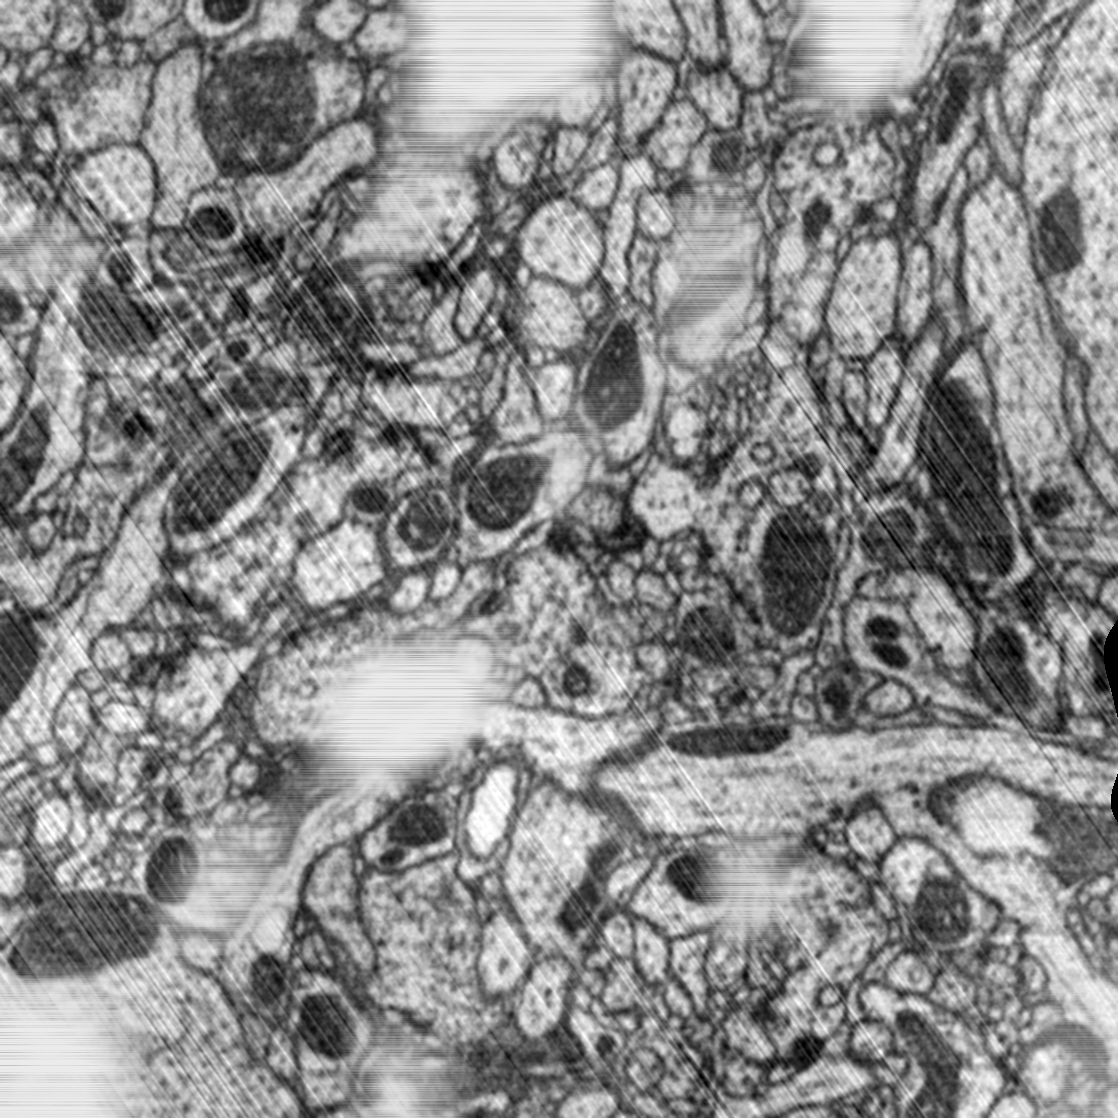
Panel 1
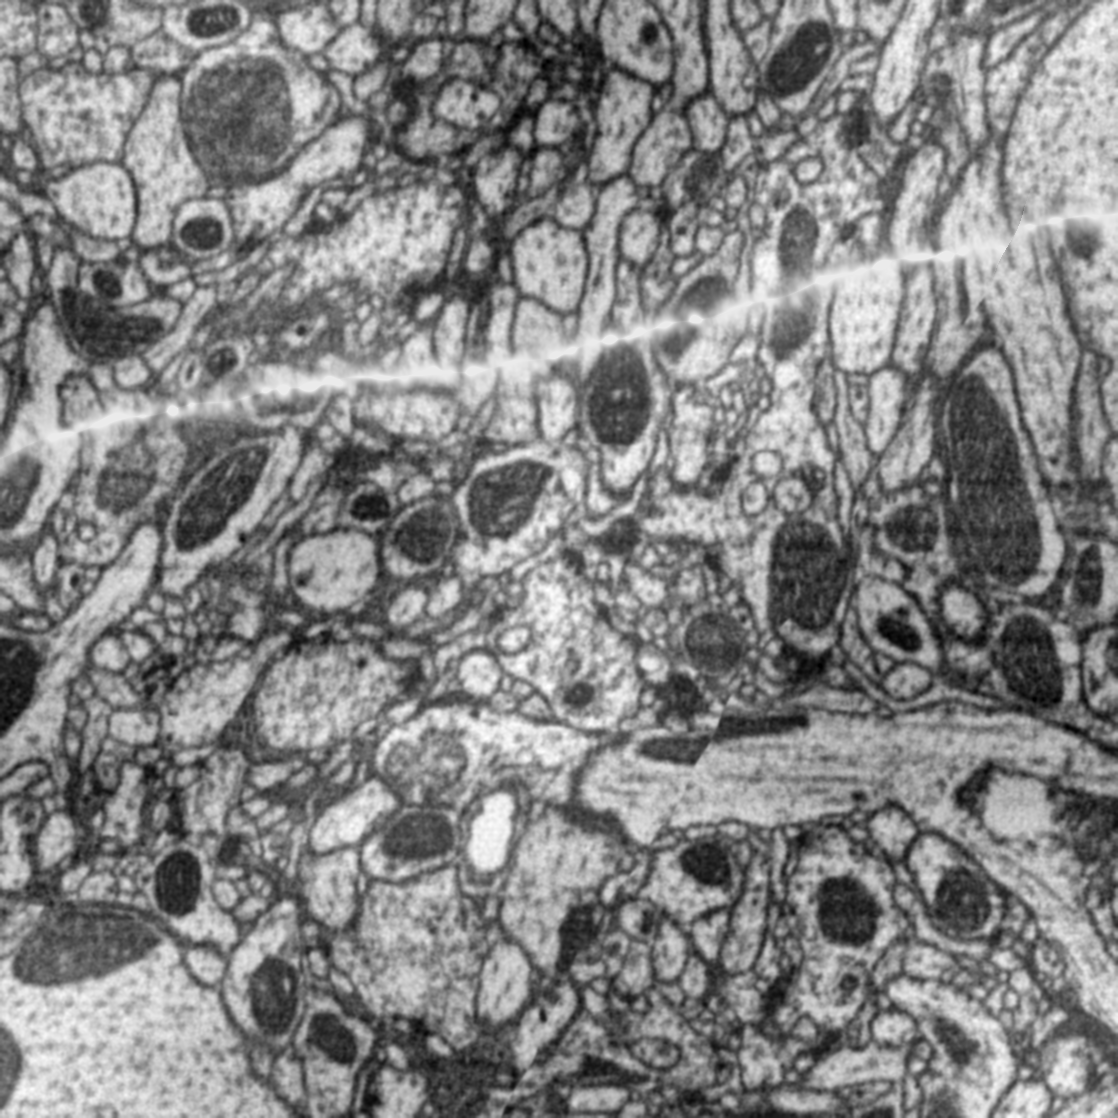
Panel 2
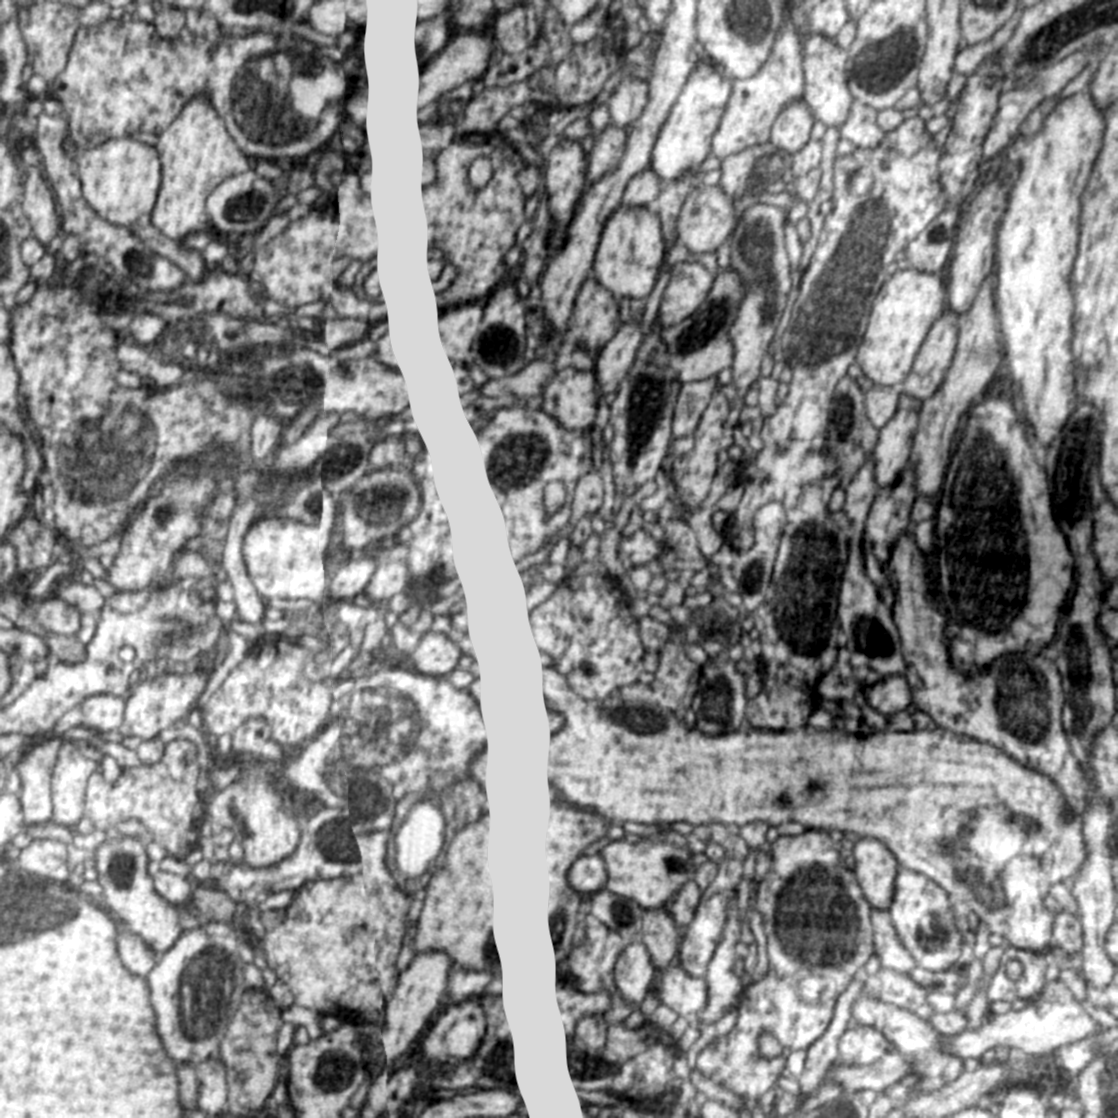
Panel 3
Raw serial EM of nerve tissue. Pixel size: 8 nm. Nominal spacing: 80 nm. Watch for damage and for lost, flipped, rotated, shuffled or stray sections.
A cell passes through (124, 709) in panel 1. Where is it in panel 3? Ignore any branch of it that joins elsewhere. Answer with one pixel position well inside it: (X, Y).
(107, 714)

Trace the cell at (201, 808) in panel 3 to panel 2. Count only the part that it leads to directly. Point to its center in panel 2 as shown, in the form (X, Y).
(202, 809)

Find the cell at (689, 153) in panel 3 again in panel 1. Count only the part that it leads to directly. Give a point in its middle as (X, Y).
(645, 83)

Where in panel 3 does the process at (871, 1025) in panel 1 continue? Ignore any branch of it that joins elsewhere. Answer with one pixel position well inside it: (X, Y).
(863, 1045)

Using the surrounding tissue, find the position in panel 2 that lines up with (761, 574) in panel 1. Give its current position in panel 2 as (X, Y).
(766, 583)

